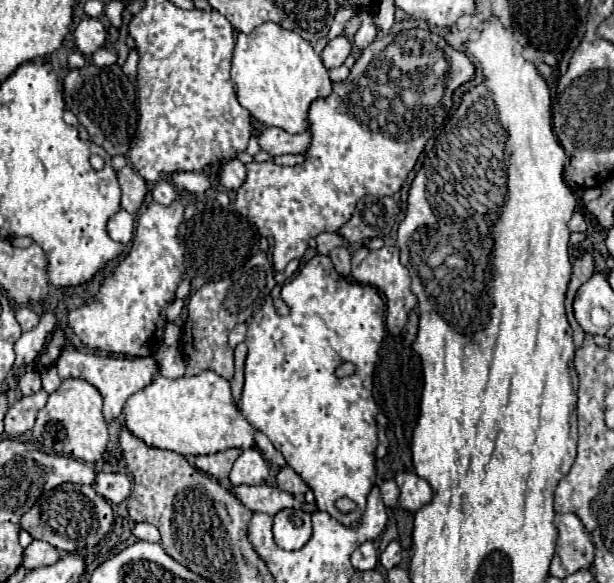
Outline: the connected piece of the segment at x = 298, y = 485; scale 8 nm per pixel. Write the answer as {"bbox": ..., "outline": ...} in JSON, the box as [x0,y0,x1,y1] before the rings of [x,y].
{"bbox":[276,467,308,495],"outline":[[[284,467],[280,469],[280,473],[276,475],[276,483],[282,491],[286,493],[292,493],[292,495],[304,495],[308,491],[308,485],[300,479],[300,475],[290,469],[290,467]]]}

